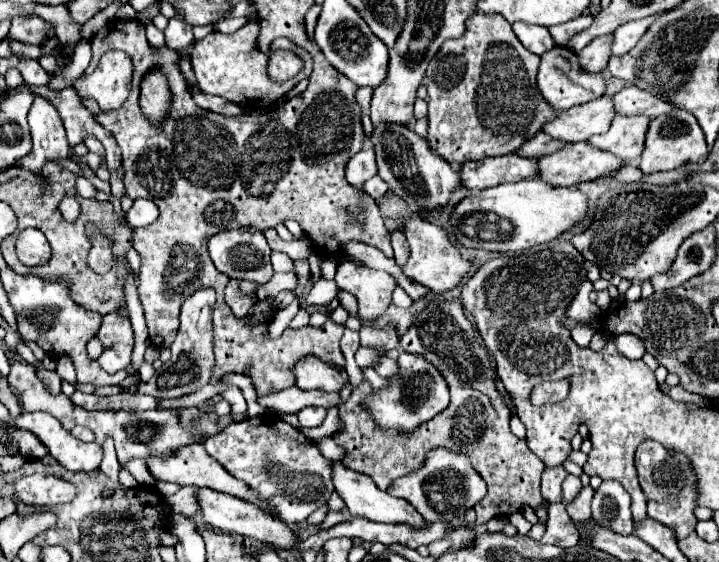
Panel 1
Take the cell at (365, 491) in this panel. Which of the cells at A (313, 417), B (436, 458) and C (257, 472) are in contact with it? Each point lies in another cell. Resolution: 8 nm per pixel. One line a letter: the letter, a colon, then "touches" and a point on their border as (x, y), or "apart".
A: apart
B: touches (408, 503)
C: touches (332, 475)

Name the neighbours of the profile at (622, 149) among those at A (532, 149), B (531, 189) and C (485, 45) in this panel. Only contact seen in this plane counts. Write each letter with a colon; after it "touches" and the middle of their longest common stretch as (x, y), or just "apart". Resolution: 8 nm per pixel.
A: apart
B: apart
C: apart

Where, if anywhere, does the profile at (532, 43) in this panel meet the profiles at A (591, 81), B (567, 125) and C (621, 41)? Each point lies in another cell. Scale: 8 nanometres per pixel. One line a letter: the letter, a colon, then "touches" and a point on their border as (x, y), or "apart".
A: touches (548, 49)
B: apart
C: apart

